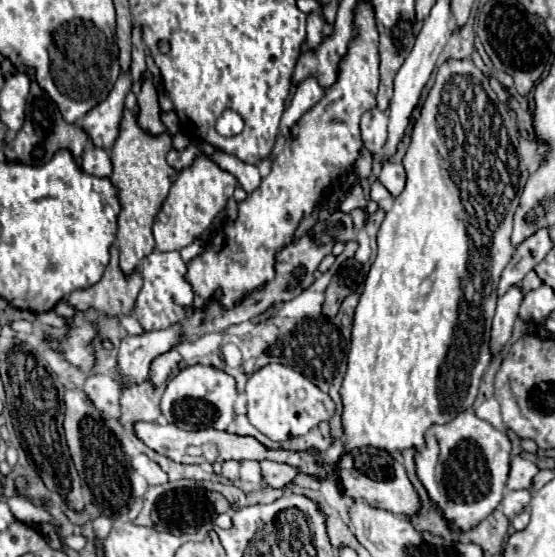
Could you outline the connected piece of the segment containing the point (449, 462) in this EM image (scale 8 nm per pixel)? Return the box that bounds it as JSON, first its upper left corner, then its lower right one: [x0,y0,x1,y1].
[414,411,512,531]

